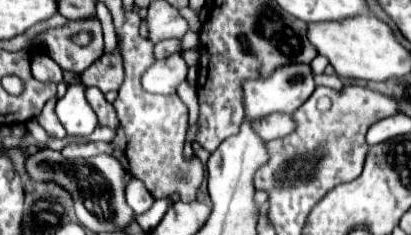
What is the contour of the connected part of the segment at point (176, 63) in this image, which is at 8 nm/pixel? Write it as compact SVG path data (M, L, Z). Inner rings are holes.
M174 53L162 61L156 61L142 77L142 85L150 93L176 93L180 81L186 79L188 65L182 59L182 53Z

